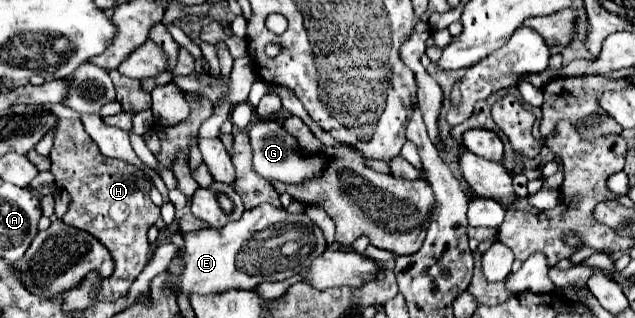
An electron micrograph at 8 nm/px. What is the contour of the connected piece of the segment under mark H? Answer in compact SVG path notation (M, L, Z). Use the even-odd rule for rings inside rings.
M81 118L59 120L49 158L57 188L65 188L71 194L71 206L63 222L95 236L113 256L115 270L101 282L101 300L113 302L125 298L131 282L145 268L149 248L147 230L159 218L159 206L147 194L149 184L145 186L145 174L131 164L103 156L85 131Z

